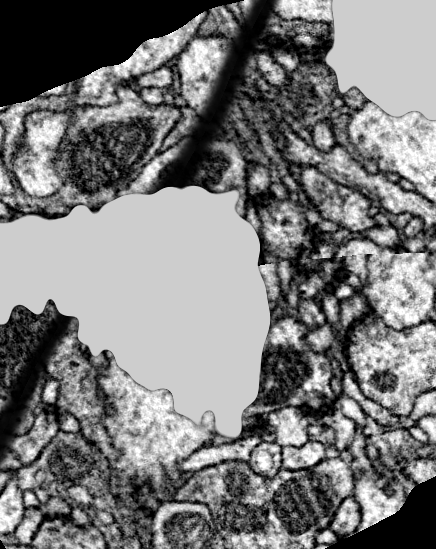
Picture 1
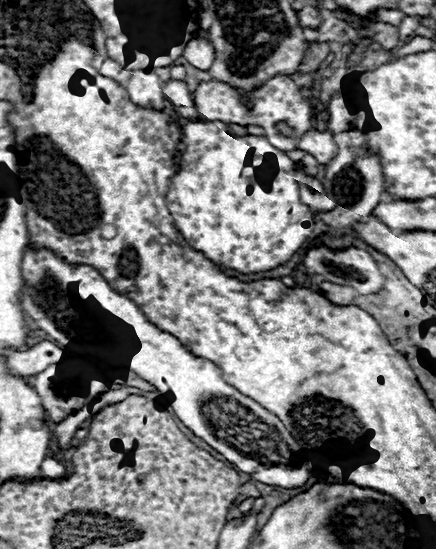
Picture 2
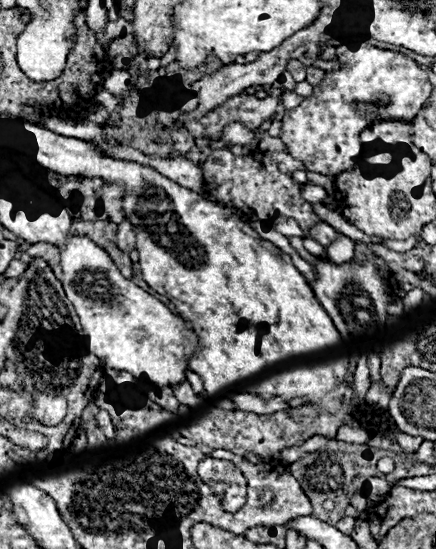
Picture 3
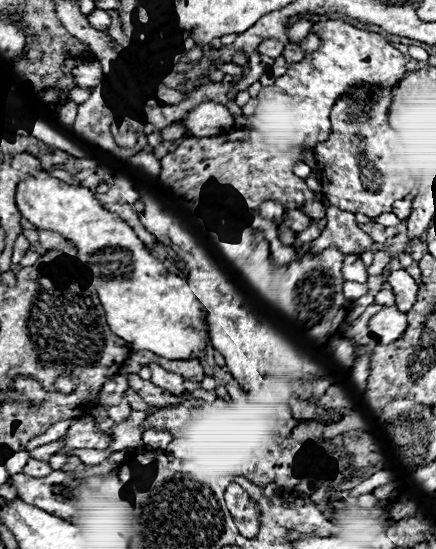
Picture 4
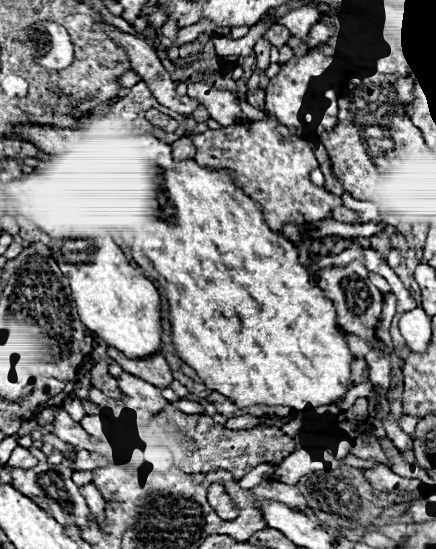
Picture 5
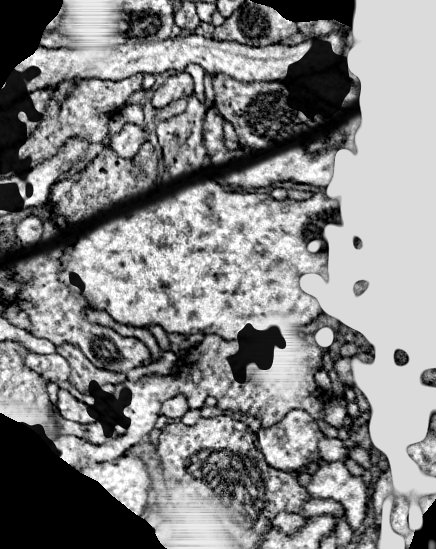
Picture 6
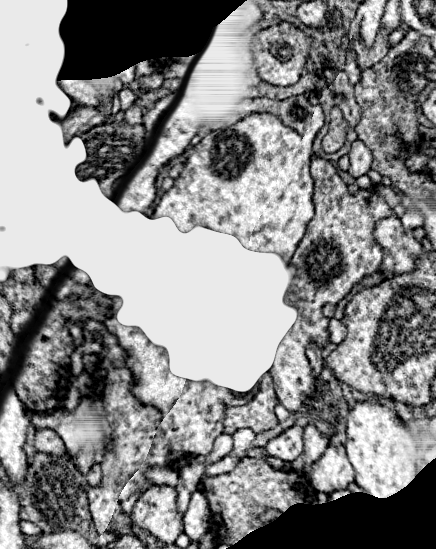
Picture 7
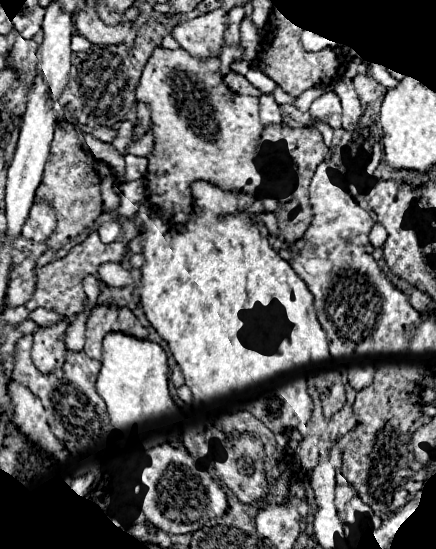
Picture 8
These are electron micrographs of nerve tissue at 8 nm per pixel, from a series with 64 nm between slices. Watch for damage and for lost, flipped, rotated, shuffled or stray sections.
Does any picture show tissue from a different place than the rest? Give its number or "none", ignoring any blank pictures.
2

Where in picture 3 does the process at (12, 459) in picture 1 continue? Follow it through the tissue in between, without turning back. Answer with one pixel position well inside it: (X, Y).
(296, 542)

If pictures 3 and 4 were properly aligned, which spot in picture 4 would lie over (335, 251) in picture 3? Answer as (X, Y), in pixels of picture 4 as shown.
(311, 224)

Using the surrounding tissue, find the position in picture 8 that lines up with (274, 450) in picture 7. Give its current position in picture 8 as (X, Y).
(316, 105)

